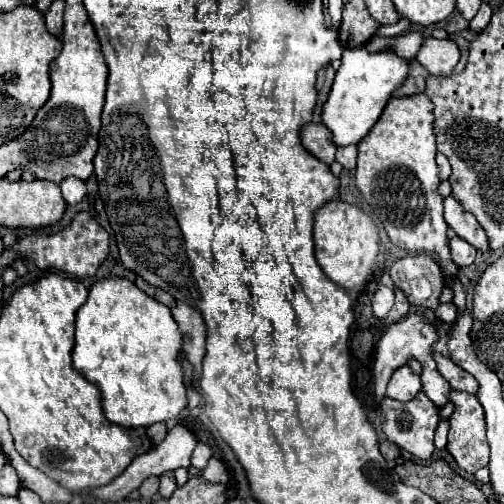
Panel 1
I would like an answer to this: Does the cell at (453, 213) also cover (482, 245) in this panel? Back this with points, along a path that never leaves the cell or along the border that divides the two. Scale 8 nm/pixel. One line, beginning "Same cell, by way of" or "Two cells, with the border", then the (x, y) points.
Same cell, by way of (476, 242)

